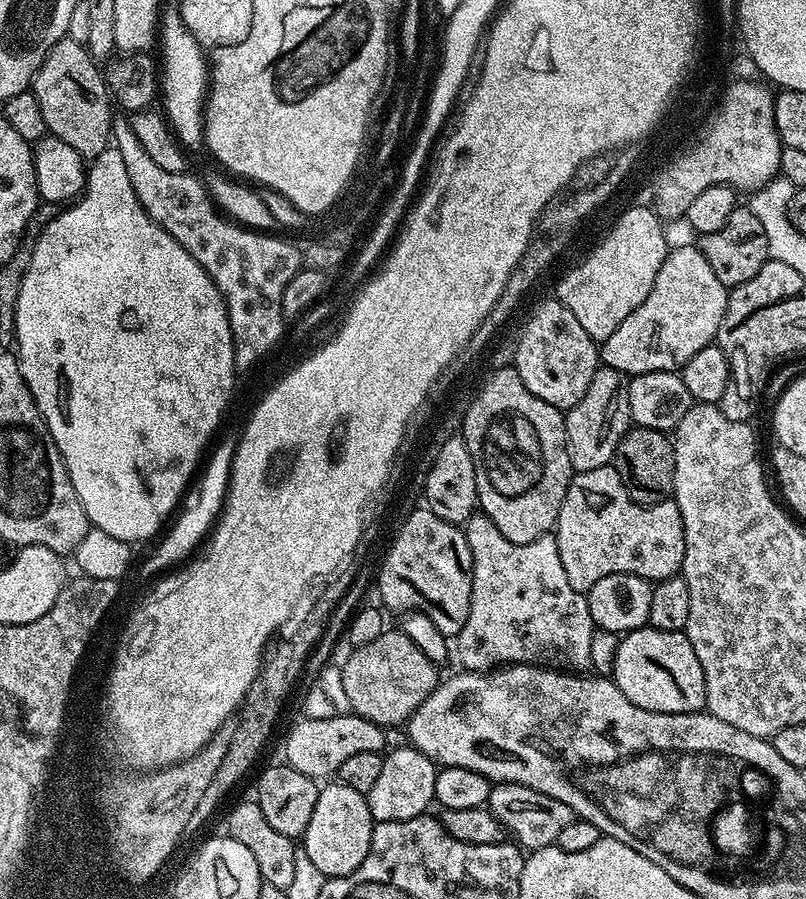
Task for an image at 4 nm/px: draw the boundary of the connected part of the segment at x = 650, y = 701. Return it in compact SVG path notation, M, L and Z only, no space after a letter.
M645 626L620 636L618 654L614 654L611 680L642 710L662 714L686 714L701 711L706 705L706 682L702 662L683 632L658 630Z

